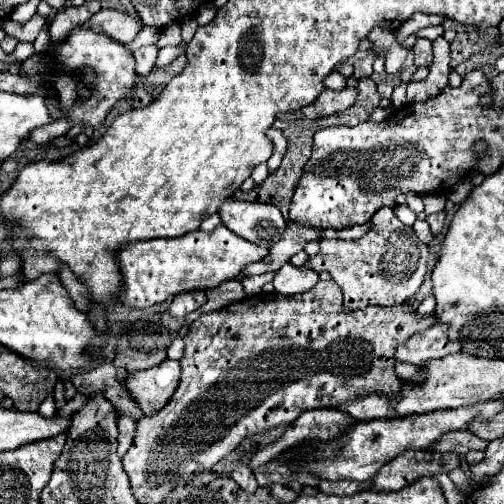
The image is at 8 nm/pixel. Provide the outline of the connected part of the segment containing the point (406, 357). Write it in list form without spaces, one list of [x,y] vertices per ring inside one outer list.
[[[436,324],[428,332],[416,334],[410,340],[406,340],[396,350],[396,360],[422,366],[422,364],[428,364],[430,360],[458,354],[462,352],[462,348],[464,346],[460,340],[448,338],[448,324]]]

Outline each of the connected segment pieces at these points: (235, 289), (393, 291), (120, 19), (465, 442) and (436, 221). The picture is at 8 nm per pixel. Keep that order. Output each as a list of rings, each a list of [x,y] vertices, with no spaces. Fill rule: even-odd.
[[[228,280],[228,282],[222,282],[220,286],[216,288],[210,288],[206,292],[206,304],[202,308],[186,315],[184,325],[190,325],[194,320],[198,319],[206,312],[214,312],[214,310],[220,310],[220,308],[226,308],[228,304],[232,302],[238,302],[242,300],[246,294],[244,294],[244,288],[242,288],[242,282],[240,280]]]
[[[380,208],[372,216],[370,232],[360,240],[320,240],[320,252],[304,264],[316,272],[330,272],[344,292],[344,308],[356,310],[368,304],[396,306],[412,300],[428,272],[428,244],[420,242],[414,228],[398,220],[392,208]]]
[[[112,8],[100,10],[84,26],[94,28],[96,32],[104,32],[122,44],[130,44],[138,36],[138,32],[144,28],[142,18],[138,14],[128,14]]]
[[[446,432],[442,438],[434,444],[434,450],[438,452],[456,452],[466,454],[470,450],[484,450],[488,446],[486,440],[480,440],[478,436],[472,436],[470,432]]]
[[[438,212],[438,214],[432,214],[426,218],[428,224],[430,224],[430,230],[434,236],[438,236],[442,230],[444,230],[444,220],[446,220],[446,214],[444,212]]]

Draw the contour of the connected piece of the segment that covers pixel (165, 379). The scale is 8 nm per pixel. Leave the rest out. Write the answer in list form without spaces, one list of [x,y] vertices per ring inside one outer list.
[[[164,360],[164,364],[150,368],[148,372],[134,372],[126,378],[126,388],[130,396],[140,404],[142,412],[152,416],[162,410],[176,386],[180,384],[180,362],[178,360]]]

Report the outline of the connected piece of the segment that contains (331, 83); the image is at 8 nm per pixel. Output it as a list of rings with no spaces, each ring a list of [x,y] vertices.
[[[332,72],[332,74],[324,80],[324,86],[326,86],[326,88],[340,90],[340,88],[346,88],[346,82],[348,82],[348,78],[346,78],[346,76],[342,76],[340,72]]]

